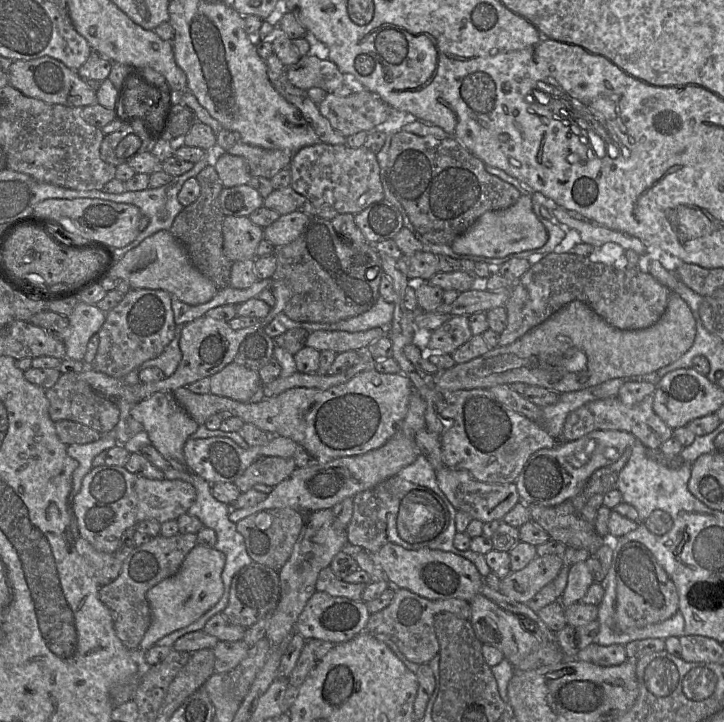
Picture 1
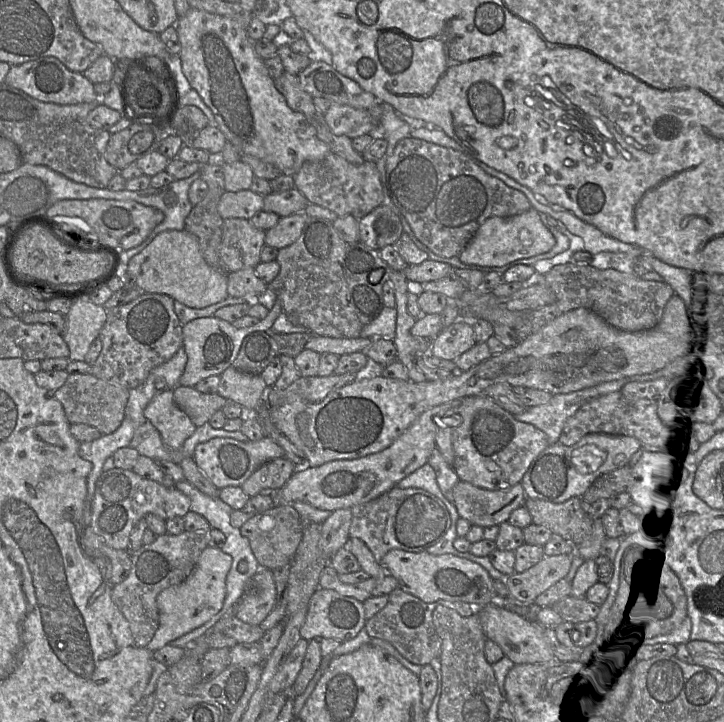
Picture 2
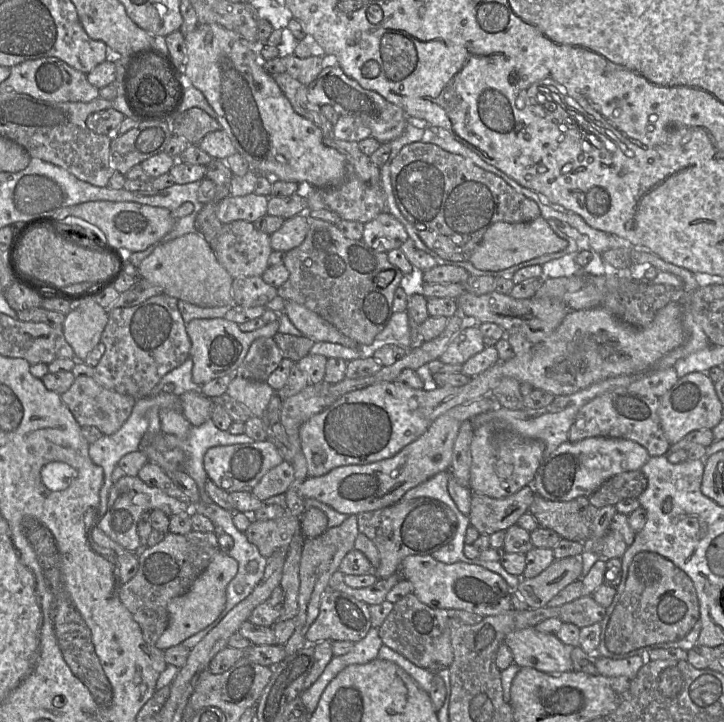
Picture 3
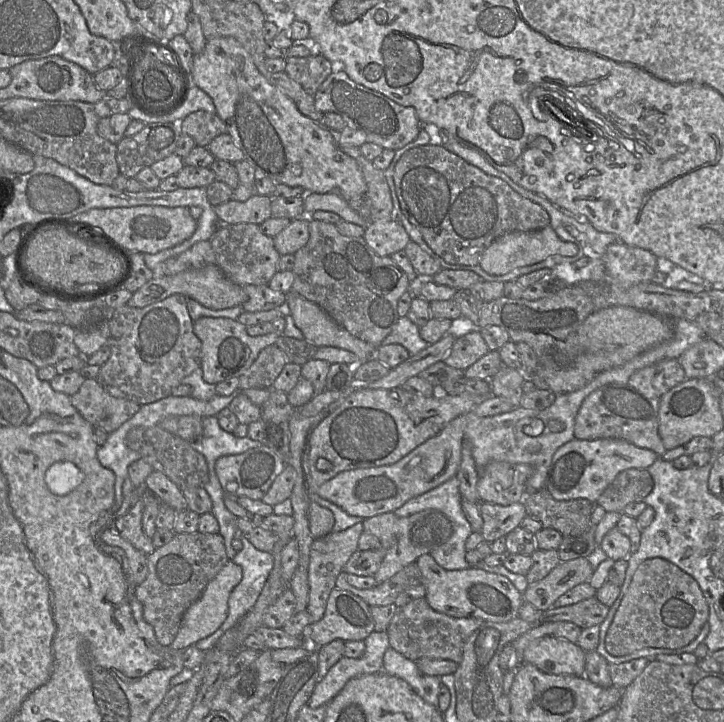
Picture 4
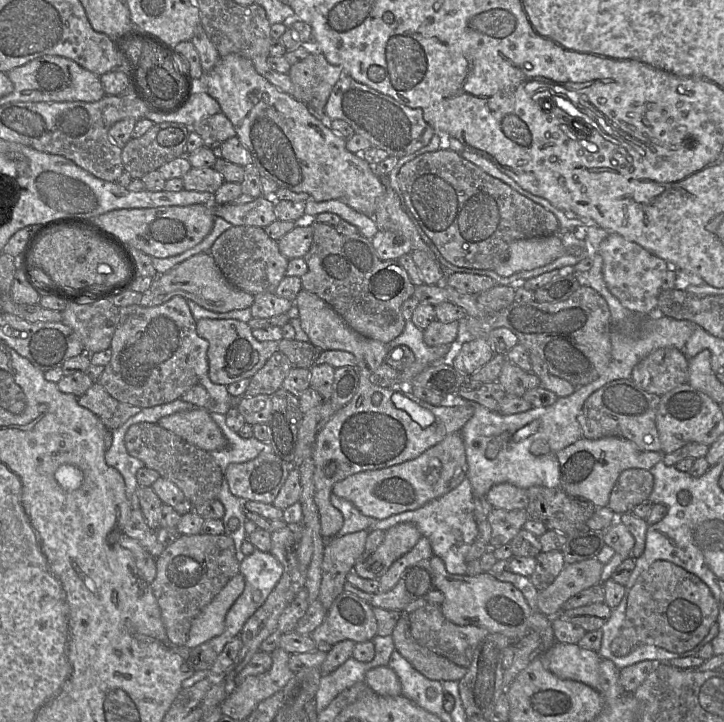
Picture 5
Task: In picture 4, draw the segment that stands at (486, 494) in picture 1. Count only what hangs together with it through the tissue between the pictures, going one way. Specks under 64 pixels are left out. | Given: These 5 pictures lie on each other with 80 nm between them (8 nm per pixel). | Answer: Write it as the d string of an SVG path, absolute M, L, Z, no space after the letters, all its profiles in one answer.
M481 501L478 503L483 519L480 534L484 540L491 543L500 537L505 537L527 516L523 502L513 503L508 506Z

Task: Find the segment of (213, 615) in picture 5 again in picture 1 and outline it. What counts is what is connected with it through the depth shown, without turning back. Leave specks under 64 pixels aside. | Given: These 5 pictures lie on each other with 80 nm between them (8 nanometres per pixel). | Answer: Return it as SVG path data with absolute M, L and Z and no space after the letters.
M196 545L174 575L162 580L147 592L151 624L140 642L142 651L155 646L164 636L192 624L218 603L224 594L222 572L225 561L225 555L219 550Z

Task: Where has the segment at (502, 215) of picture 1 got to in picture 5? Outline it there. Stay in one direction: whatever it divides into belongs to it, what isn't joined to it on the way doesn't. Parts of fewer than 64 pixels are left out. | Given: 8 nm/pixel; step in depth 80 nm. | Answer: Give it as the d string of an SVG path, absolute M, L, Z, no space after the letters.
M559 234L522 239L510 245L507 259L500 263L494 272L508 277L520 271L544 266L566 254L577 256L580 254L580 248L576 246L566 248Z

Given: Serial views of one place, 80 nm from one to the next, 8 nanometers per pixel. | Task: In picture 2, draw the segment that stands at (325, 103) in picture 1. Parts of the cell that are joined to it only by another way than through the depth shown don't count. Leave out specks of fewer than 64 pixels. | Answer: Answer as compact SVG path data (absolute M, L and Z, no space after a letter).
M331 103L324 118L334 135L350 139L369 134L377 127L367 111L338 103Z

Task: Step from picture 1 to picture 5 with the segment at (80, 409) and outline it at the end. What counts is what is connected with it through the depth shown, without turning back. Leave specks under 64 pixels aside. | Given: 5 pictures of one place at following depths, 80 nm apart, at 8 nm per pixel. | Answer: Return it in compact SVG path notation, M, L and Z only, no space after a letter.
M94 382L78 397L78 403L95 414L108 430L119 428L141 411L139 407L122 403L110 396L98 382Z

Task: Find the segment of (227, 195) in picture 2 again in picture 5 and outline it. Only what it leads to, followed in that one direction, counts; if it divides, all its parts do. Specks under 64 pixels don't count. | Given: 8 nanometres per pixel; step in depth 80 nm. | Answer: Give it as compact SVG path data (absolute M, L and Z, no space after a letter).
M260 196L242 205L234 203L216 205L214 215L223 218L233 226L265 228L277 220L274 202L273 197Z

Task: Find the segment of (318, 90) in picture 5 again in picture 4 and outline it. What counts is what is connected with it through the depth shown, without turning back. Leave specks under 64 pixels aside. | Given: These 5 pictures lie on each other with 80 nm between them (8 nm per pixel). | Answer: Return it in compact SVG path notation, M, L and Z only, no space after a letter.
M322 54L286 58L285 73L314 96L332 73L332 64Z

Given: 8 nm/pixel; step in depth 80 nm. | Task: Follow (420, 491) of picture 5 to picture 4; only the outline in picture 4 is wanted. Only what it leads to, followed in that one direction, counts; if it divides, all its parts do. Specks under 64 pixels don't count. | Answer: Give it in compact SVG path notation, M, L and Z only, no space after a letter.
M466 414L450 421L436 436L428 439L394 464L346 470L323 483L317 495L350 515L368 518L393 512L408 500L455 477L461 462L466 430Z

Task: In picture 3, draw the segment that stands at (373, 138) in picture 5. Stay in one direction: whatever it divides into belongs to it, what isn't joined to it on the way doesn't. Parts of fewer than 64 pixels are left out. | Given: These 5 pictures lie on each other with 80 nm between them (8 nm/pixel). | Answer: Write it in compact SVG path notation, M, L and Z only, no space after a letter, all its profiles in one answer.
M339 66L323 68L318 77L307 86L307 95L308 100L315 105L331 105L339 115L358 119L371 130L371 136L381 144L399 138L407 125L408 115L402 108L387 101L375 91L362 88Z

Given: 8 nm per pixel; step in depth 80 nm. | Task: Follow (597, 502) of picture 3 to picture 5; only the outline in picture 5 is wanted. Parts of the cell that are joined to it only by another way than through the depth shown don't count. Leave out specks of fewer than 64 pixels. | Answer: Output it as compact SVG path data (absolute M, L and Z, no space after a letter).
M630 468L623 471L609 497L607 507L620 516L648 501L654 488L654 478L649 470Z

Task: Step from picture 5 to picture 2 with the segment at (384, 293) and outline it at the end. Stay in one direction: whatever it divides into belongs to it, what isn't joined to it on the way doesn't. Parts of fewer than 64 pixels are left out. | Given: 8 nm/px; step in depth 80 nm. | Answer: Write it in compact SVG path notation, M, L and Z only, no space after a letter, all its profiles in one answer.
M307 217L300 237L291 245L278 249L276 260L280 266L278 275L255 301L270 311L279 299L290 320L295 319L296 325L305 326L312 335L360 337L363 328L376 319L385 307L383 285L390 279L393 269L381 258L379 250L361 241L345 241L329 220Z

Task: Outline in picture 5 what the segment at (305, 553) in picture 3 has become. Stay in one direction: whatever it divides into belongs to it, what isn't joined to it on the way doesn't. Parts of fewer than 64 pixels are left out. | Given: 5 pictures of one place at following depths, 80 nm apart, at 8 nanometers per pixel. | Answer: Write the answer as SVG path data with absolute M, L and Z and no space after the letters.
M360 530L326 539L318 599L327 610L333 600L343 592L347 574L365 550L367 535L367 530Z

